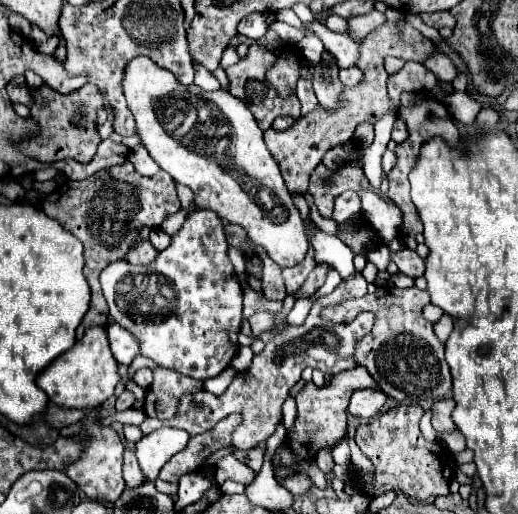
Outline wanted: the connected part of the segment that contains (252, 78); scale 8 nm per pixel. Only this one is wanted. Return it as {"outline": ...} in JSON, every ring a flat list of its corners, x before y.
{"outline":[[253,43,253,45,249,47,247,57,241,59,237,65,233,65,233,67,227,69,227,75,229,75,229,81,231,81,231,93,247,105,247,109,255,115,255,119,257,119,257,123,259,123,259,127,261,127,263,131,265,131,267,127,271,127,273,119,279,117,279,115,291,115,293,119,297,119,297,117,301,115,301,113,299,113,299,109,301,109,299,99,297,99,297,97,281,99,279,93,277,93,277,89,275,89,275,87,269,83,269,79,267,79,267,71,275,65,275,61,277,61,275,55,267,53,261,45]]}

